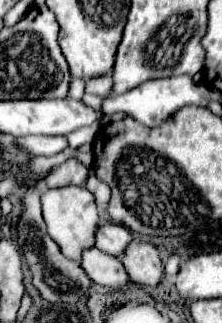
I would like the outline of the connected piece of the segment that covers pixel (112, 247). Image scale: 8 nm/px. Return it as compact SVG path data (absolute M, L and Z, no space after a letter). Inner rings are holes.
M100 222L98 234L96 234L96 248L100 248L106 254L118 256L124 252L128 242L132 240L132 234L126 226L114 224L114 222Z

